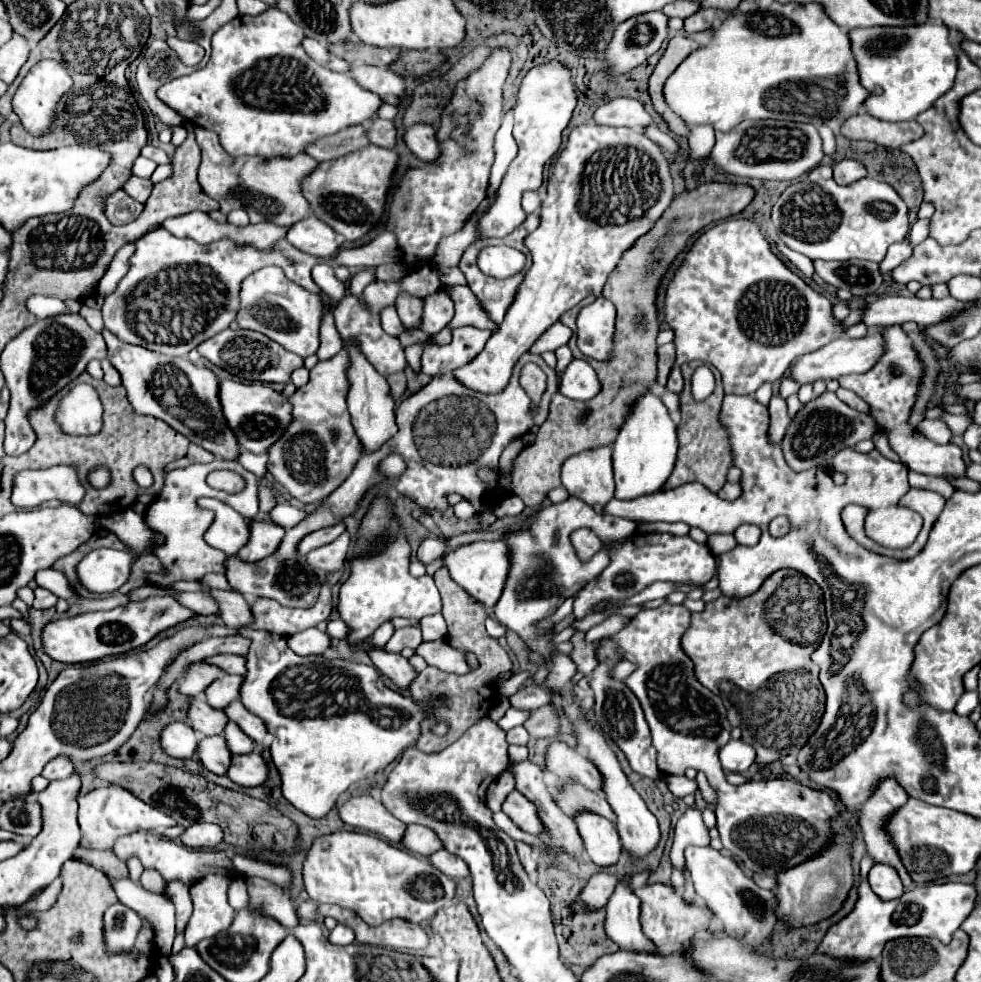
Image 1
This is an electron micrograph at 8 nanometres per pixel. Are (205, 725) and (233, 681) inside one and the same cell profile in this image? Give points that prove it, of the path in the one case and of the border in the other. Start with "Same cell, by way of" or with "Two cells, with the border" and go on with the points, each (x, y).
Two cells, with the border (203, 695), (205, 696), (207, 703), (209, 703), (209, 705), (212, 705), (215, 709), (225, 710)

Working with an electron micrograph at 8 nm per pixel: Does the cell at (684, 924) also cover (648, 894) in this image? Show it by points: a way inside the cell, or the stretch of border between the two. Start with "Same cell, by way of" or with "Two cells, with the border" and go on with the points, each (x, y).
Same cell, by way of (668, 907)

